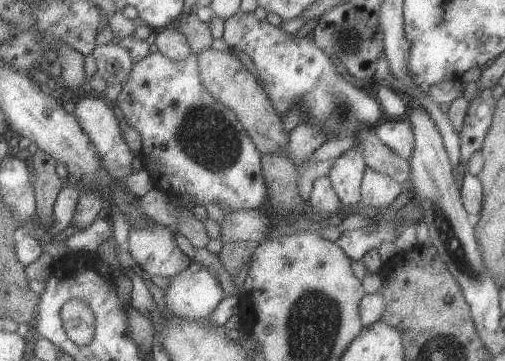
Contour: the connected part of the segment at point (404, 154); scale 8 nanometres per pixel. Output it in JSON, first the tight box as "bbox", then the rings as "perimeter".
{"bbox":[373,116,414,161],"perimeter":[[[405,116],[387,118],[383,123],[377,123],[373,130],[381,143],[384,143],[402,160],[408,161],[413,151],[414,137],[410,123]]]}

